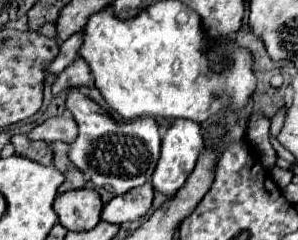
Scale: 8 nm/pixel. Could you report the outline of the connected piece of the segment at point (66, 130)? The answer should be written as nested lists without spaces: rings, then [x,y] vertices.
[[[60,115],[60,117],[52,117],[52,119],[44,121],[42,125],[34,127],[28,133],[28,137],[34,141],[38,141],[38,139],[50,141],[50,143],[52,141],[64,141],[70,145],[72,139],[76,139],[76,133],[78,133],[76,121],[72,121],[70,115]]]

